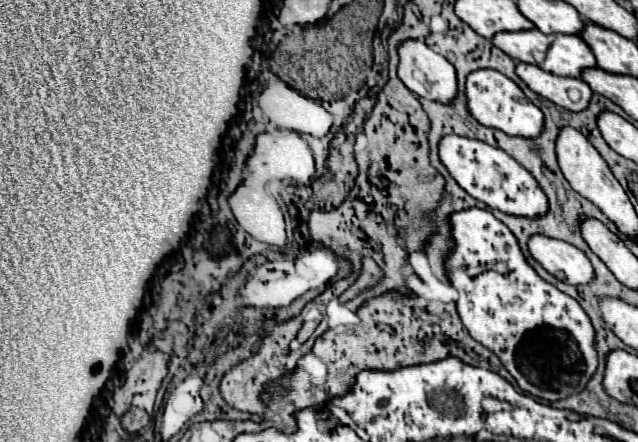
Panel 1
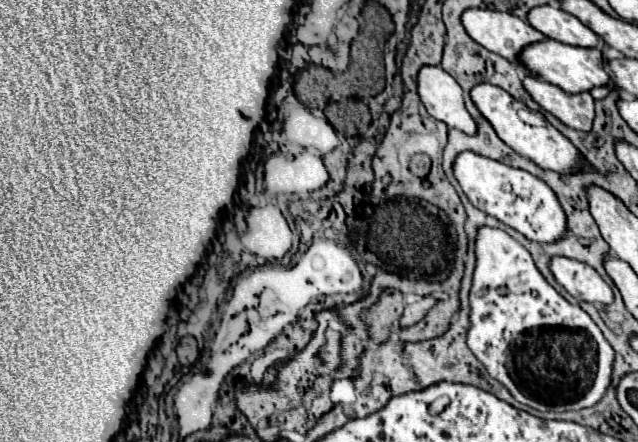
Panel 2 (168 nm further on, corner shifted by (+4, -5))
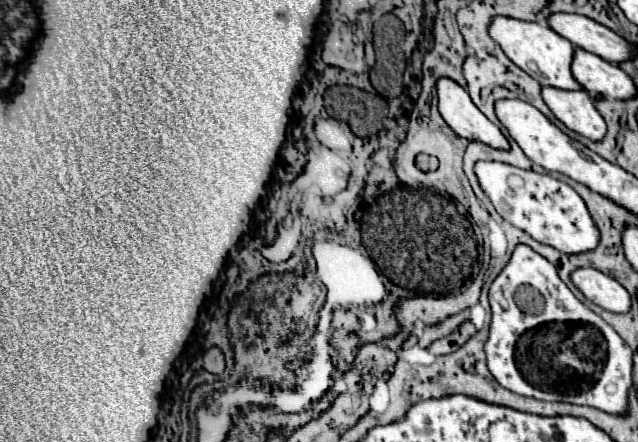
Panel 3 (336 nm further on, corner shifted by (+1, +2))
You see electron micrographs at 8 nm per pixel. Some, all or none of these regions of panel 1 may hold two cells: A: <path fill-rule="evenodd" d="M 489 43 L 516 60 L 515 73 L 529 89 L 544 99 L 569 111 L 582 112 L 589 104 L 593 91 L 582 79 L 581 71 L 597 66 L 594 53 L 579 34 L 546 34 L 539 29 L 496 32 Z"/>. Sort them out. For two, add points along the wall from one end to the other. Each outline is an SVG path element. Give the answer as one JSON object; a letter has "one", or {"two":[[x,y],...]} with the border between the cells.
{"A":{"two":[[516,61],[537,64],[548,72],[558,75],[576,76],[578,78]]}}

